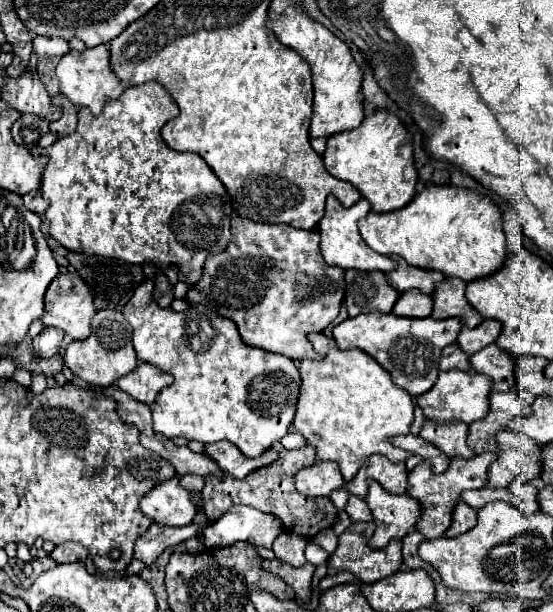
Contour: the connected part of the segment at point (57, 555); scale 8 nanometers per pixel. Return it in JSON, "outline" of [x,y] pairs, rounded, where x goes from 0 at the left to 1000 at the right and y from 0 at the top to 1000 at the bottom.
{"outline":[[[114,886],[107,892],[99,892],[99,899],[89,905],[92,915],[99,915],[103,922],[118,922],[118,918],[150,918],[157,925],[157,935],[172,938],[172,925],[168,915],[161,908],[161,899],[139,886]]]}

